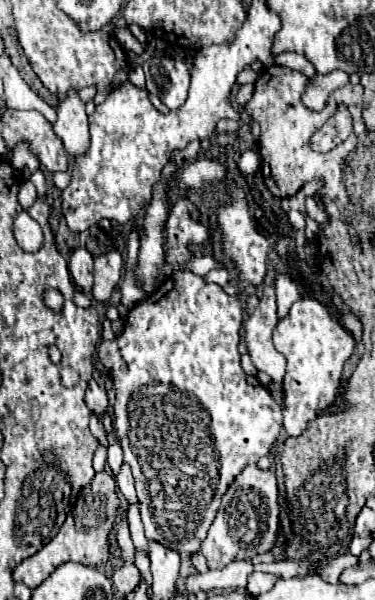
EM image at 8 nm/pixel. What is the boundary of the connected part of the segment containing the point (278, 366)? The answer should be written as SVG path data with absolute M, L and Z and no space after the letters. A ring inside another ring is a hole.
M265 285L263 301L245 323L245 345L249 349L253 365L259 371L271 375L275 383L281 383L285 375L285 357L275 349L271 341L271 333L277 321L279 317L275 289L273 285Z

